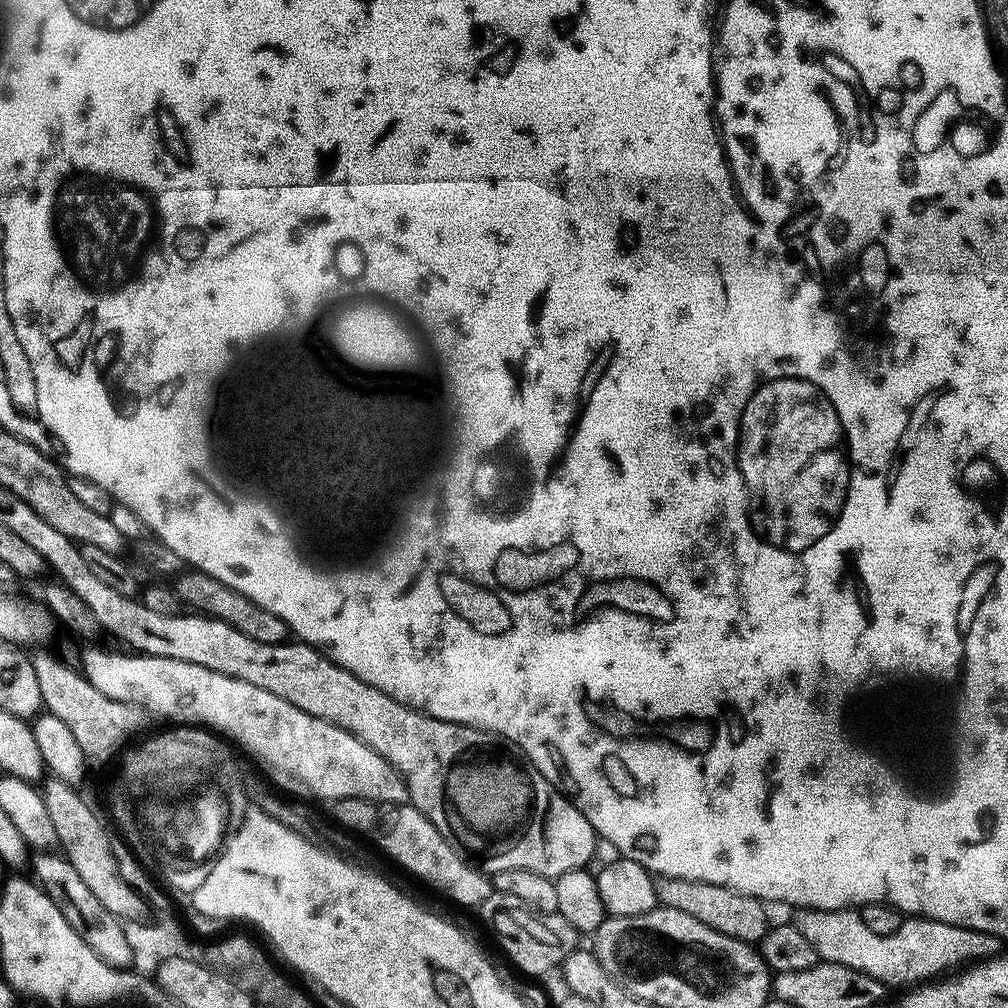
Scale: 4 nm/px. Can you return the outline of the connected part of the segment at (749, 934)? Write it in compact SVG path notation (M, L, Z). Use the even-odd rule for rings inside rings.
M665 876L656 880L656 899L663 907L682 910L682 914L698 918L702 926L710 926L710 930L718 930L730 938L741 940L744 944L759 945L770 927L768 912L764 909L767 908L765 901L755 900L752 896L710 882Z

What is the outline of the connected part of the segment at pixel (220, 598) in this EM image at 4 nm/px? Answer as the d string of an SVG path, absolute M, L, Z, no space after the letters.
M187 569L181 571L172 584L173 592L181 602L181 605L190 605L195 611L203 615L211 616L213 619L224 621L234 625L235 629L248 638L254 638L257 642L264 642L266 645L285 643L290 636L288 624L276 614L270 613L264 607L258 606L252 600L246 598L241 592L226 587L224 583L218 582L214 577L205 574L199 569Z

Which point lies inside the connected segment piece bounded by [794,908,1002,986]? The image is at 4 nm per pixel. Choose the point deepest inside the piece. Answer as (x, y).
(921, 949)

